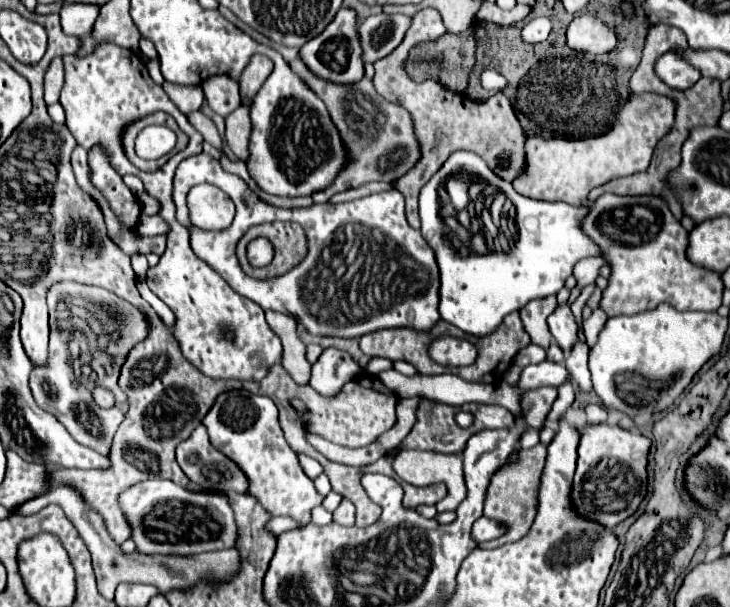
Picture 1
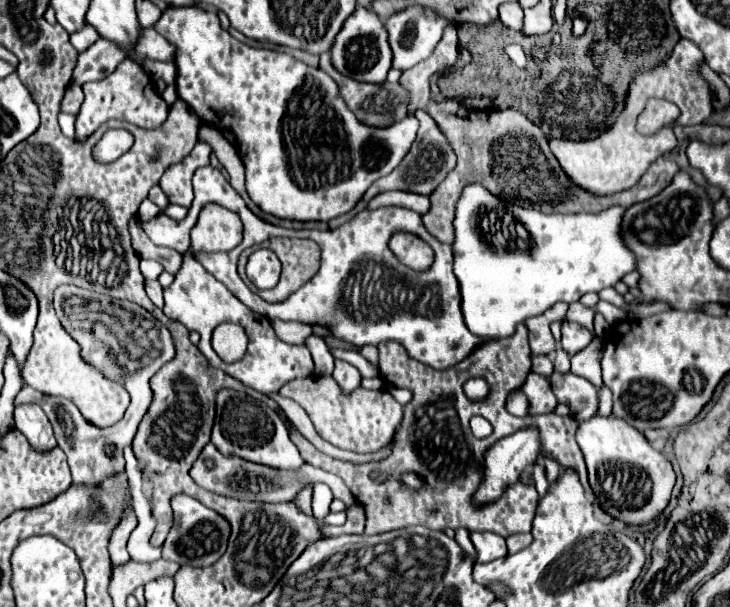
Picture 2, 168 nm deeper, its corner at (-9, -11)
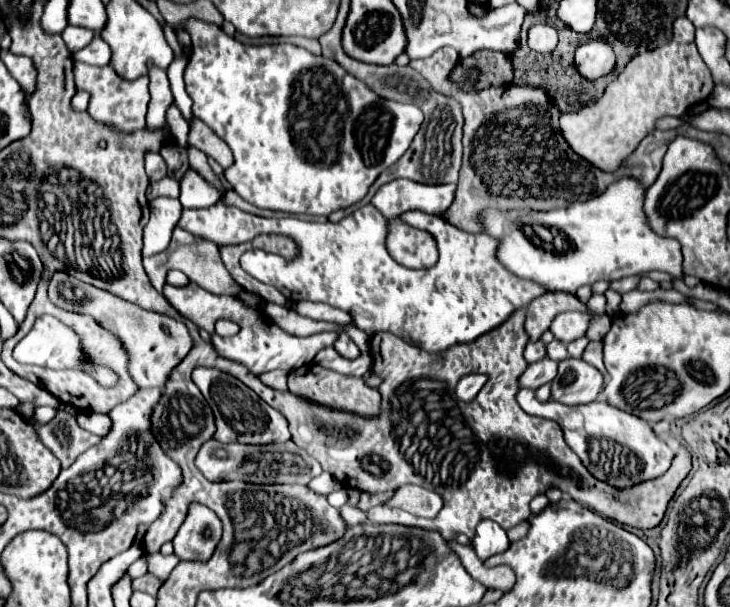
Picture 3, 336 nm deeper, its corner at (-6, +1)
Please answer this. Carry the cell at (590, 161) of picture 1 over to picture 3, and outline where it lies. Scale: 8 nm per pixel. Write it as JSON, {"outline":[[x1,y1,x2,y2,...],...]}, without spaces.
{"outline":[[677,18,673,40,655,50,649,50,649,52,643,52,643,54,637,54,635,58,631,58,629,64,623,68,623,72,607,86,605,94,595,104,583,108,579,112,563,114,559,120,561,134,577,156,581,156,583,160,587,160,589,164,593,164,595,168,599,168,603,172,615,172,623,164,623,160,629,154,633,154,633,150,639,146,639,142,647,134,657,130,655,124,659,118,683,116,685,112,689,112,689,108,693,104,699,104,705,98,709,98,711,92,713,92,711,72,709,72,707,64,701,60,701,54,697,50,695,26,687,18]]}

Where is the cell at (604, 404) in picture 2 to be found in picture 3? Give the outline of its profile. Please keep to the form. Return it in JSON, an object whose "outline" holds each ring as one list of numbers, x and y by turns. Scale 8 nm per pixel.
{"outline":[[590,341,589,346,585,348,585,354,583,354,583,358,585,358,585,360,587,360,589,364,591,364,591,366,599,368,603,376,607,376,607,370,605,370,605,364,603,364,603,352,601,352,601,341]]}

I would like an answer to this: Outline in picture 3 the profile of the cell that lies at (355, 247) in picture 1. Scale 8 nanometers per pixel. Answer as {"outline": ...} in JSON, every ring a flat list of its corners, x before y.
{"outline":[[187,148,189,154,189,164,191,168,213,188,217,188,221,192,221,198,209,206,209,208,193,208,193,210,183,210,181,218,177,222,177,228,183,228,185,232,201,238,201,240,209,240,215,242,219,248,225,246,233,246,239,242,247,242,251,238,255,238,257,234,287,234,293,236,293,240,297,240,299,244,299,258,285,262,283,258,279,258,279,262,283,264,283,268,279,270,277,266,277,280,273,282,277,290,281,290,281,294,289,300,289,302,301,302,301,300,311,300,311,302,325,302,333,308,345,310,351,314,353,324,357,328,361,328,363,332,367,332,369,336,385,330,385,332,393,332,395,336,401,336,405,342,413,342,417,348,425,350,425,352,445,352,455,344,467,344,477,340,477,336,483,336,485,332,497,328,499,324,503,324,517,308,525,308,529,304,529,300,541,296,545,290,539,284,527,282,527,280,517,280,511,272,505,272,505,268,501,268,501,264,497,264,493,252,497,248,497,242,491,236,485,234,471,234,471,232,463,232,459,228,453,228,447,220,443,220,441,216,433,216,421,210,409,210,405,212,401,218,403,222,429,232,435,240,437,240,437,248,439,248,439,262,431,268,431,270,411,270,405,268,401,264,397,264,385,248,385,234,387,234,387,220,381,216,381,212,373,206,361,206,357,208,353,214,345,216,341,222,333,224,333,222,325,222,325,224,317,224,317,222,305,222,299,218,261,218,261,216,253,216,249,212,239,210,237,206,227,206,225,204,225,188,221,184,221,180,217,178,217,174,211,170,207,156,197,150,197,148]]}

